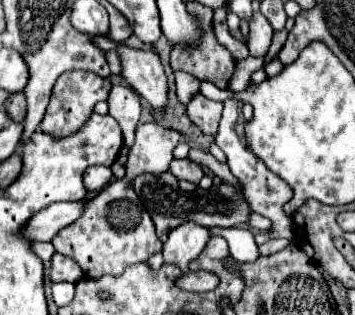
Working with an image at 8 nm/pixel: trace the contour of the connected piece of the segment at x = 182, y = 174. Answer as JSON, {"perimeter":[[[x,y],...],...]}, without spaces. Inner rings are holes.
{"perimeter":[[[174,159],[170,163],[170,173],[176,177],[176,179],[186,179],[190,183],[198,183],[202,177],[204,177],[204,171],[200,165],[192,163],[190,159]]]}

